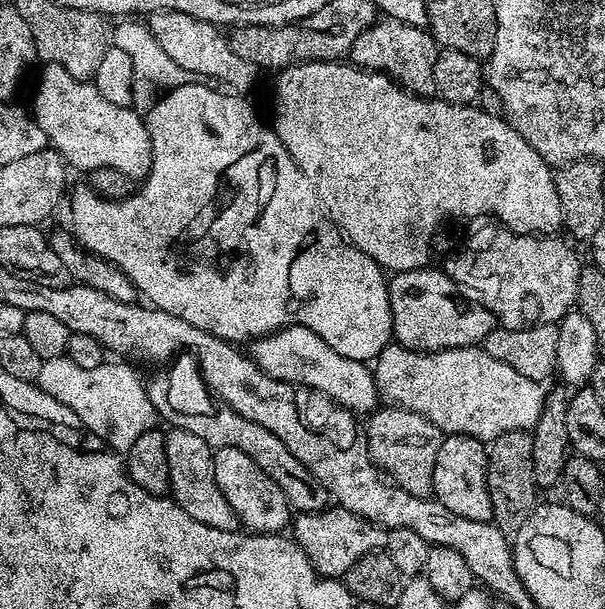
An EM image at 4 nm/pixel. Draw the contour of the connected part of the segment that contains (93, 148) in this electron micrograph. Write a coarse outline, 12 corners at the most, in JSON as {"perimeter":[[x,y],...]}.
{"perimeter":[[41,68],[32,113],[73,169],[146,178],[143,115],[64,68]]}

